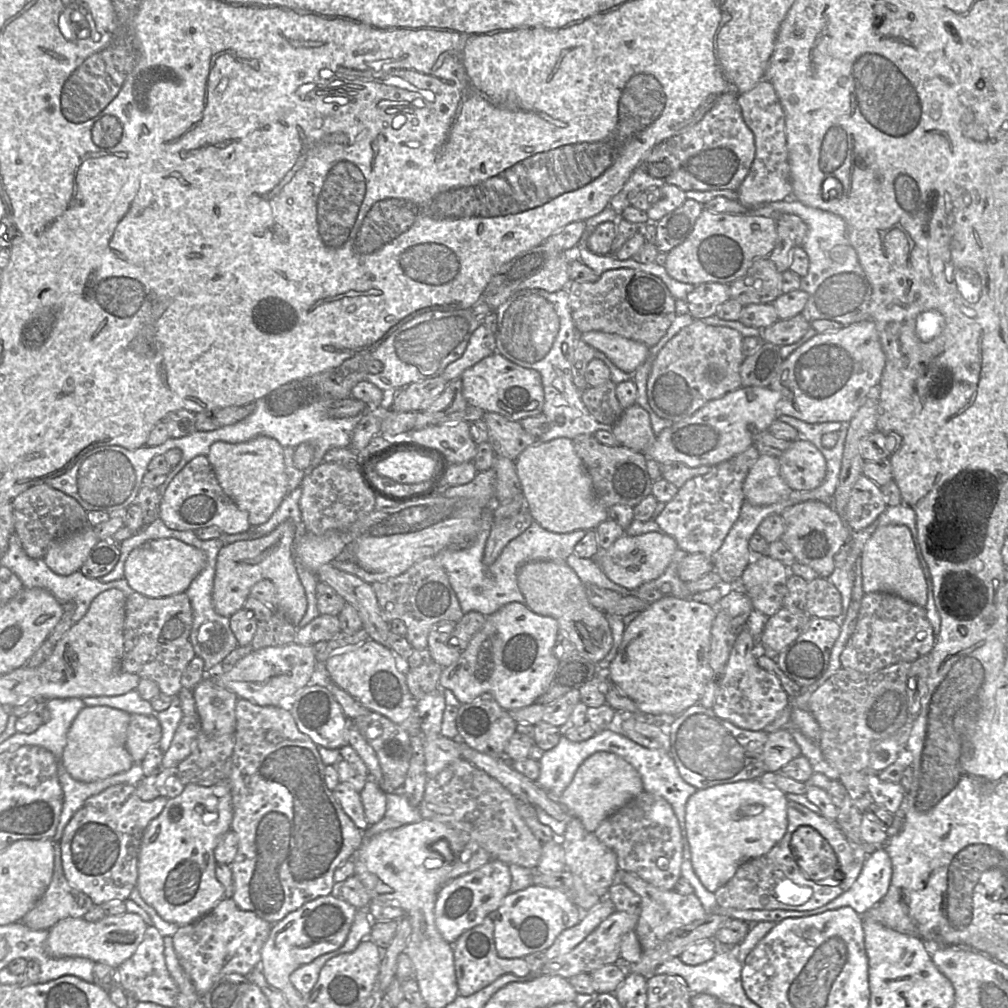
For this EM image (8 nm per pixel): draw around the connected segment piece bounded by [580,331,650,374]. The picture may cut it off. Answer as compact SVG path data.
M589 331L580 338L598 351L603 352L619 369L634 374L649 356L649 347L642 342L617 334Z

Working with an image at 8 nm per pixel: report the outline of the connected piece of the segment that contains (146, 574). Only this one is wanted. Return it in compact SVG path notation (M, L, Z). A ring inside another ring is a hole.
M175 538L150 540L129 554L124 579L136 592L151 598L168 597L187 591L191 582L206 565L205 553Z

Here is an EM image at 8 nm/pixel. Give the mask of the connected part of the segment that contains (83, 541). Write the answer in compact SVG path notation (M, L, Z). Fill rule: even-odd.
M89 525L54 540L43 559L54 573L67 576L81 569L98 541L93 527Z

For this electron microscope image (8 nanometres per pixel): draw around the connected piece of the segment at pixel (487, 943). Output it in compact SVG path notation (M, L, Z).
M488 916L477 926L464 932L453 944L454 968L458 994L471 996L504 974L523 977L532 972L523 958L501 958L494 942L494 922Z

